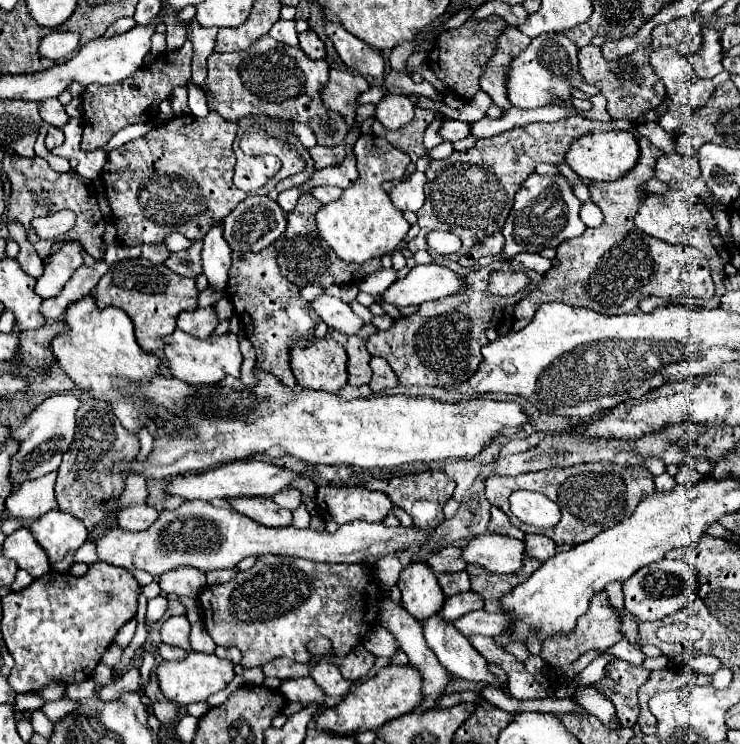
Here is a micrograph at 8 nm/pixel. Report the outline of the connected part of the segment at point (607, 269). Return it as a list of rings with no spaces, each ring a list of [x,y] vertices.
[[[639,138],[639,160],[633,170],[629,170],[625,176],[613,182],[593,182],[589,184],[591,200],[601,208],[605,222],[599,228],[587,228],[579,238],[565,240],[557,246],[557,256],[553,262],[553,268],[545,274],[543,282],[533,290],[527,298],[523,298],[519,304],[515,304],[513,312],[513,330],[525,328],[541,302],[563,302],[571,306],[585,306],[593,308],[603,314],[631,314],[639,300],[645,296],[689,296],[699,300],[711,300],[713,298],[713,280],[709,274],[707,258],[697,248],[685,248],[679,244],[667,244],[663,240],[651,238],[645,232],[641,232],[633,224],[633,216],[641,208],[643,202],[643,184],[655,178],[655,162],[663,154],[659,148],[655,148],[647,138]]]

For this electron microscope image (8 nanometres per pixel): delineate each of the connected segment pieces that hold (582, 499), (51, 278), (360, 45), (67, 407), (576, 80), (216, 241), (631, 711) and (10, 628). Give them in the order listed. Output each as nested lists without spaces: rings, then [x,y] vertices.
[[[595,462],[595,464],[579,464],[571,468],[551,468],[541,472],[527,472],[519,476],[491,476],[485,482],[487,486],[487,500],[501,508],[511,518],[509,508],[509,496],[515,490],[537,490],[547,494],[553,502],[559,502],[559,508],[563,510],[563,518],[559,526],[553,526],[551,530],[535,530],[535,534],[549,536],[555,540],[555,544],[581,544],[591,538],[595,538],[601,530],[607,530],[615,526],[617,522],[629,518],[637,504],[655,494],[653,474],[643,466],[619,466],[611,462]]]
[[[77,240],[65,242],[45,264],[45,274],[37,280],[35,292],[41,298],[57,296],[79,266],[83,266],[83,244]]]
[[[325,20],[325,34],[333,42],[337,54],[341,56],[347,68],[373,78],[379,78],[383,74],[385,60],[381,52],[367,46],[365,42],[359,42],[359,38],[351,38],[351,34],[347,34],[343,26],[339,26],[339,22]]]
[[[51,396],[27,416],[27,422],[19,430],[11,432],[11,438],[21,442],[21,450],[11,462],[11,480],[15,486],[19,486],[25,480],[39,478],[47,472],[55,472],[61,466],[63,454],[71,448],[75,440],[75,412],[79,410],[79,404],[81,402],[77,396]]]
[[[541,34],[539,38],[533,38],[533,42],[511,64],[507,78],[511,104],[517,108],[539,108],[541,104],[555,100],[569,102],[573,98],[573,90],[577,90],[583,82],[577,52],[577,44],[571,42],[565,34]]]
[[[215,224],[205,236],[203,236],[203,274],[209,280],[209,286],[215,290],[227,288],[227,272],[231,268],[231,248],[227,242],[223,242],[223,226]]]
[[[613,660],[607,664],[603,680],[591,686],[613,702],[621,726],[631,728],[639,718],[637,690],[649,680],[649,674],[651,672],[643,666],[633,666],[625,660]]]
[[[95,562],[83,576],[73,576],[69,572],[57,574],[55,570],[35,578],[27,588],[19,592],[9,592],[1,598],[3,606],[3,620],[1,620],[1,634],[7,644],[9,654],[15,660],[15,666],[9,674],[9,686],[19,692],[35,692],[49,682],[83,682],[91,676],[93,668],[99,664],[103,652],[113,642],[119,628],[129,622],[137,612],[137,594],[139,594],[137,580],[123,568],[111,566],[107,562]]]

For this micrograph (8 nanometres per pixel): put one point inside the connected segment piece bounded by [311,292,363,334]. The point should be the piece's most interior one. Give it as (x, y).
(337, 314)

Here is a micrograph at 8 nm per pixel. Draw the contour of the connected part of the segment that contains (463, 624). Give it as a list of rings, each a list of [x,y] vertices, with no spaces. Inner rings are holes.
[[[479,610],[479,612],[465,614],[451,624],[465,636],[473,636],[473,634],[497,636],[499,630],[503,630],[503,626],[507,626],[507,618],[503,618],[503,614],[499,614],[499,612],[487,614],[485,610]]]

